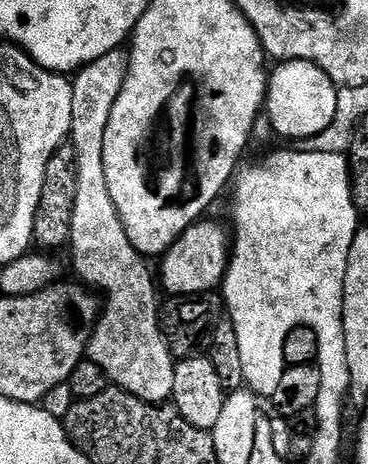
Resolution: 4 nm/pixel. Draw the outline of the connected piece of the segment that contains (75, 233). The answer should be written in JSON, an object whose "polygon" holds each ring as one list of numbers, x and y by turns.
{"polygon":[[120,49,105,53,87,67,80,67,74,76,73,89,73,121,71,122,70,146,75,149,77,161,77,201,73,205,73,221,71,222,71,241,69,252,75,262,75,271,82,282,96,292,103,291,105,302,94,331,91,342,87,345,87,355,107,374,108,380,118,390,128,391,146,403,163,405,170,400,173,393,173,373,176,358,171,354,167,338,163,335,161,322,161,299,155,296,157,279,147,268,148,260,129,241,125,233,125,225,117,213,117,205,113,205,113,197,109,197,109,184,105,182,105,129,109,129,109,113,113,113,113,105,125,85,129,55]]}

